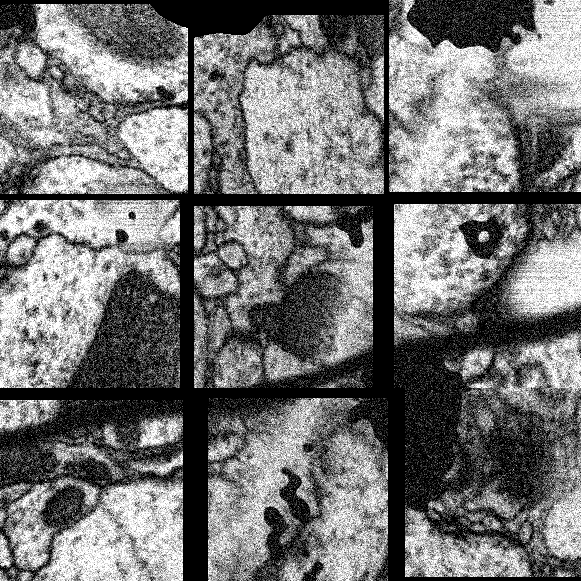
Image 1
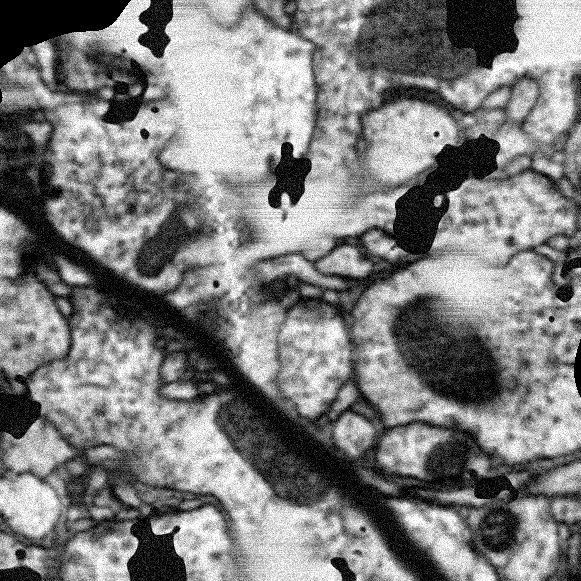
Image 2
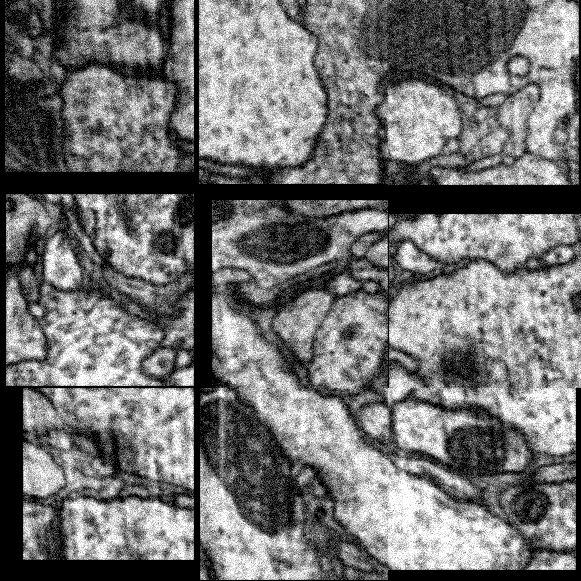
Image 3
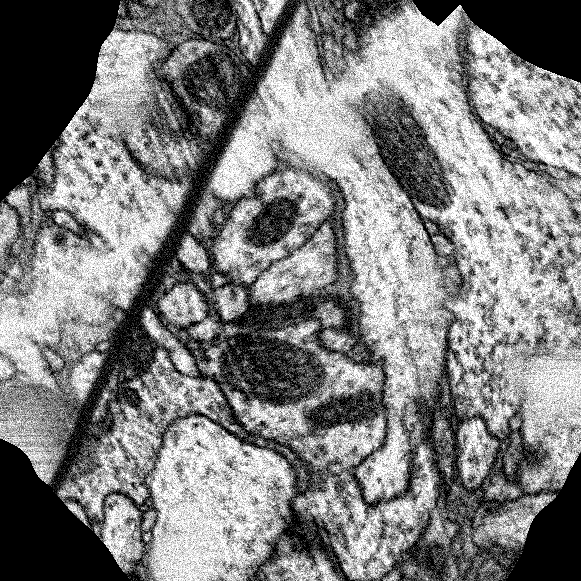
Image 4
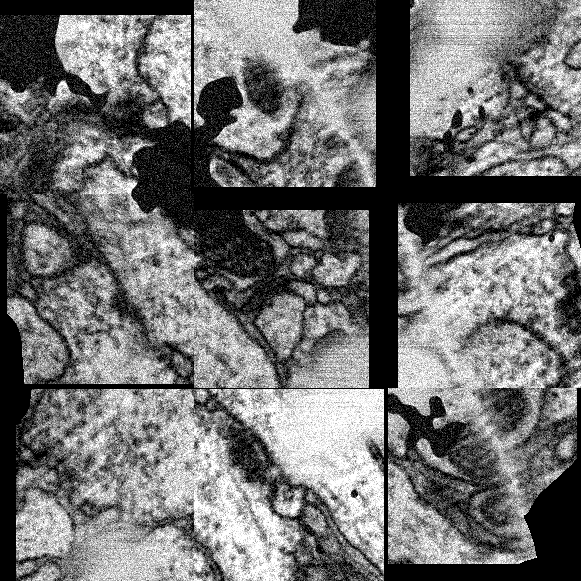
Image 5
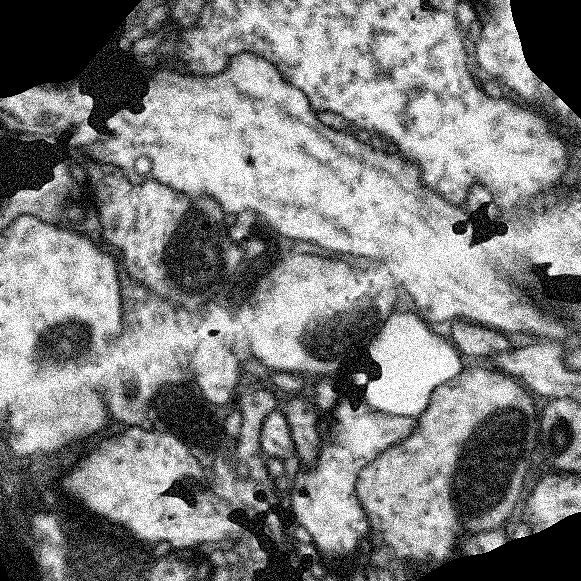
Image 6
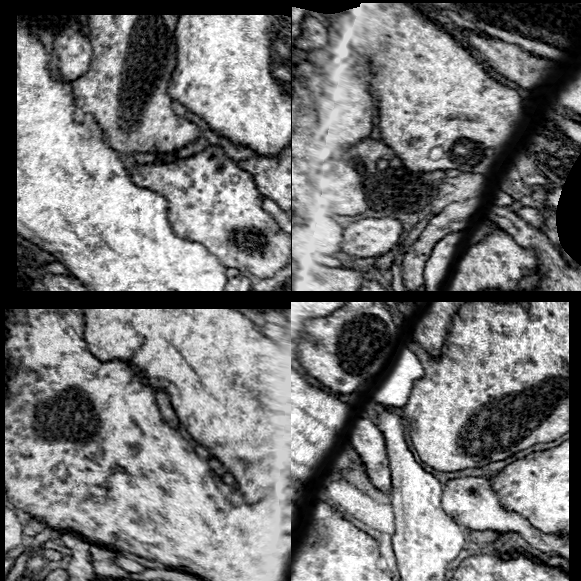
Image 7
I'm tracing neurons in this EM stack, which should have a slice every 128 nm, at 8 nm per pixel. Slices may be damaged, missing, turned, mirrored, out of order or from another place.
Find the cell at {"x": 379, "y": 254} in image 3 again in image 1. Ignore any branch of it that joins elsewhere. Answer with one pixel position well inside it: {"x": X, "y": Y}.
{"x": 208, "y": 276}

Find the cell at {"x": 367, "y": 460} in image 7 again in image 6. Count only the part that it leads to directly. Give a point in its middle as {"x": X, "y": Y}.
{"x": 471, "y": 339}

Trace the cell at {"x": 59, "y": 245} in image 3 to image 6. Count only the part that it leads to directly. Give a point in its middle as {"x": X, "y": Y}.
{"x": 189, "y": 9}

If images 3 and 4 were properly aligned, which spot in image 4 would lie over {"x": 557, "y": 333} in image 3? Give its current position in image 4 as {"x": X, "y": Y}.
{"x": 97, "y": 165}

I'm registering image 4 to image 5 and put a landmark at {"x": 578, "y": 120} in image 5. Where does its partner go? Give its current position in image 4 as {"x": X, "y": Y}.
{"x": 7, "y": 309}

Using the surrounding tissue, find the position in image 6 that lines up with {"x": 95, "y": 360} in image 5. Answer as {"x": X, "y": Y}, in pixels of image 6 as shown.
{"x": 290, "y": 32}

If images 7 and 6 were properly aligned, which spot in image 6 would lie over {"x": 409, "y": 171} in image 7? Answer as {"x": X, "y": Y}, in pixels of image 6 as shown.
{"x": 173, "y": 433}

